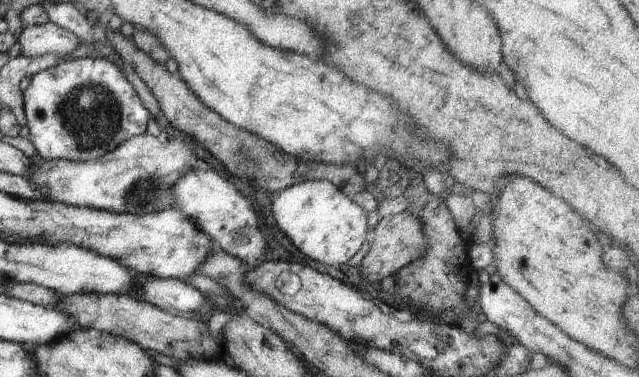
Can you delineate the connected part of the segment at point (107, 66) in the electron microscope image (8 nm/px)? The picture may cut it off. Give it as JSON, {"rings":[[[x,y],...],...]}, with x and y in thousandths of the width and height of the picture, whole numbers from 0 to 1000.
{"rings":[[[163,154],[97,159],[88,175],[58,191],[36,241],[34,281],[47,347],[44,369],[56,393],[59,419],[67,424],[150,424],[182,387],[186,390],[196,371],[203,371],[203,363],[225,355],[230,321],[238,310],[199,202]]]}

